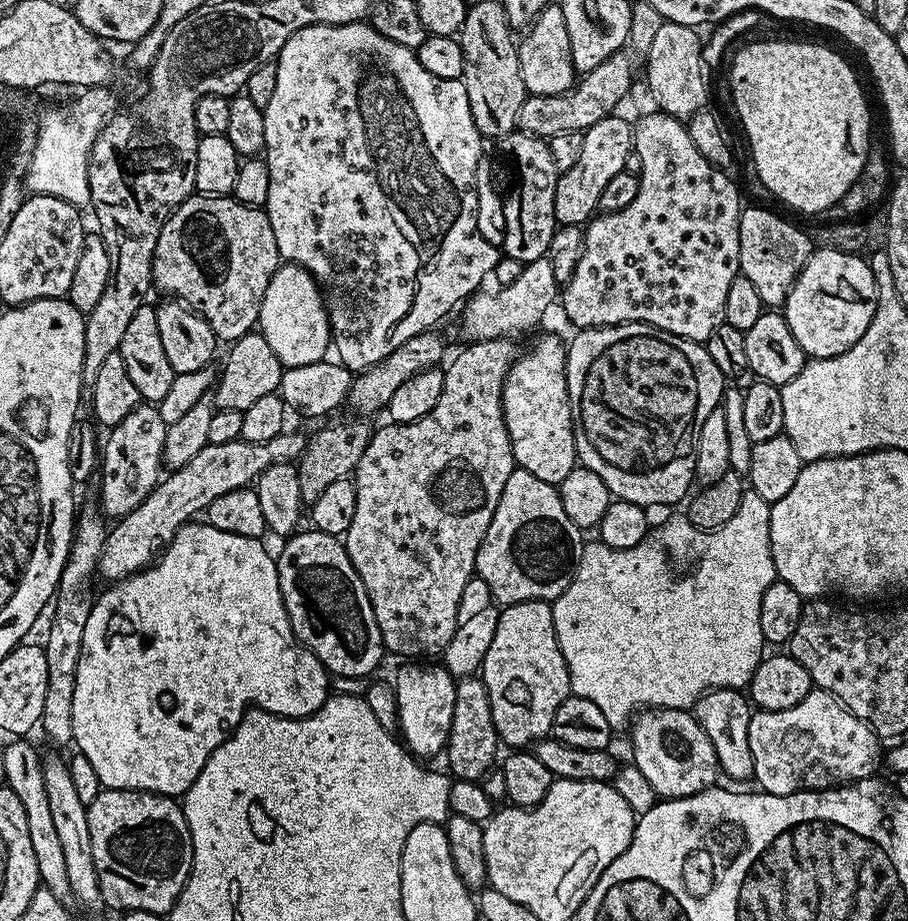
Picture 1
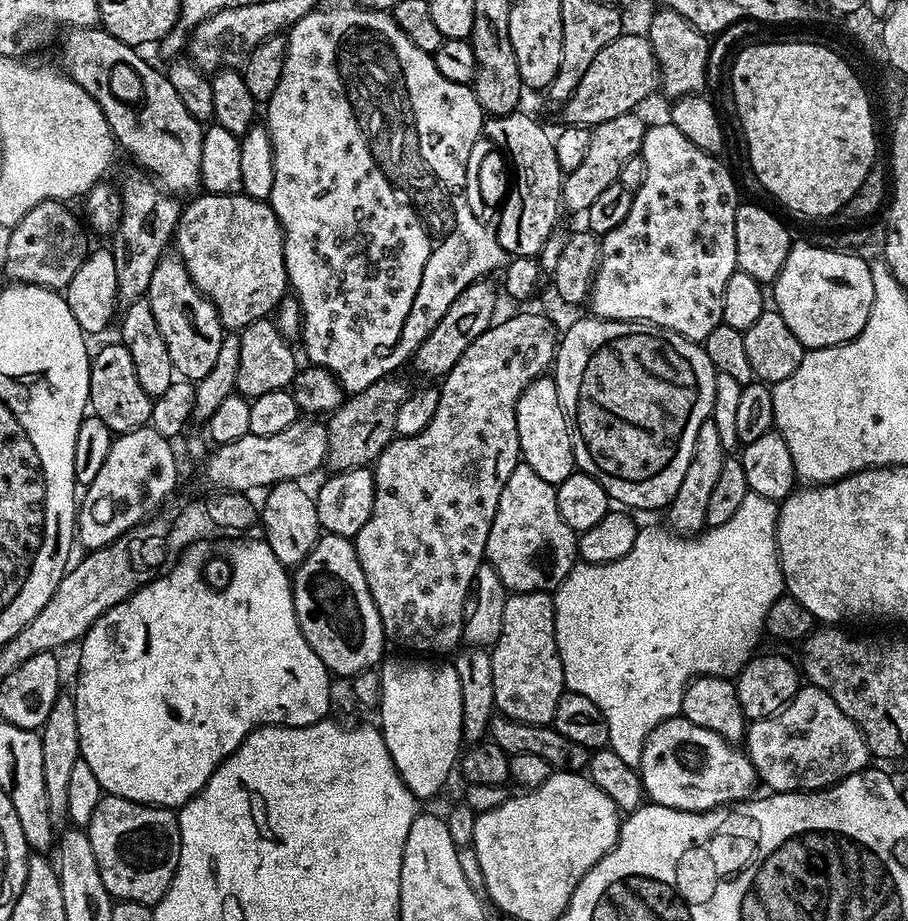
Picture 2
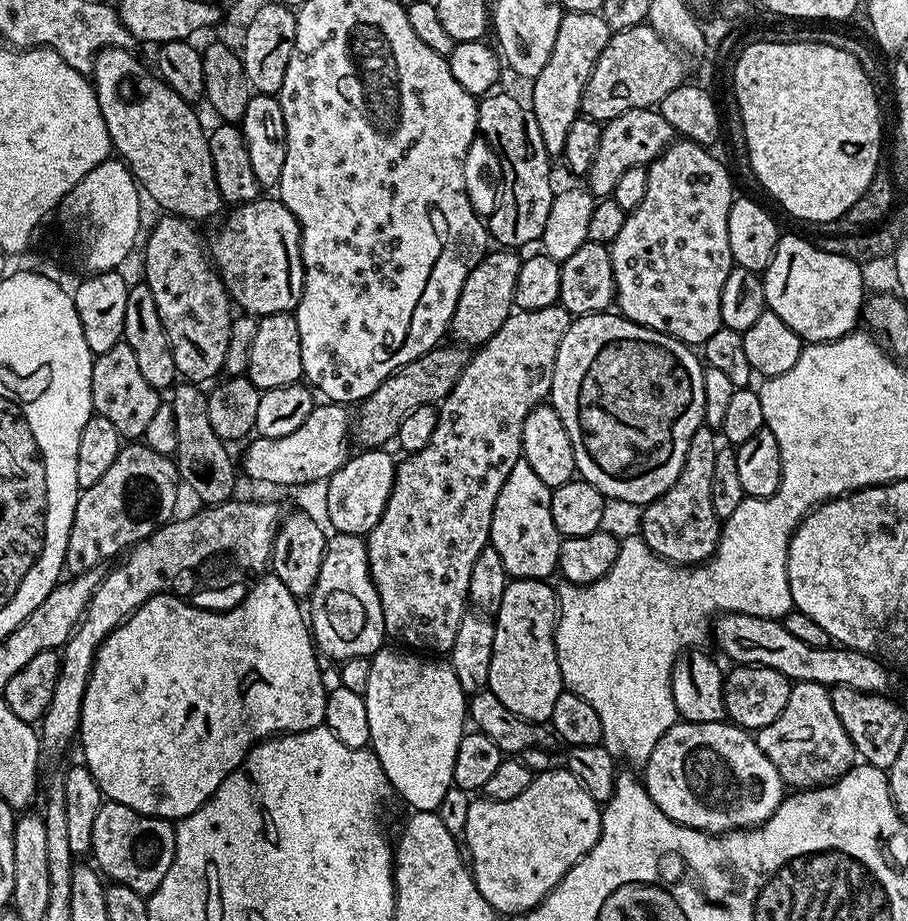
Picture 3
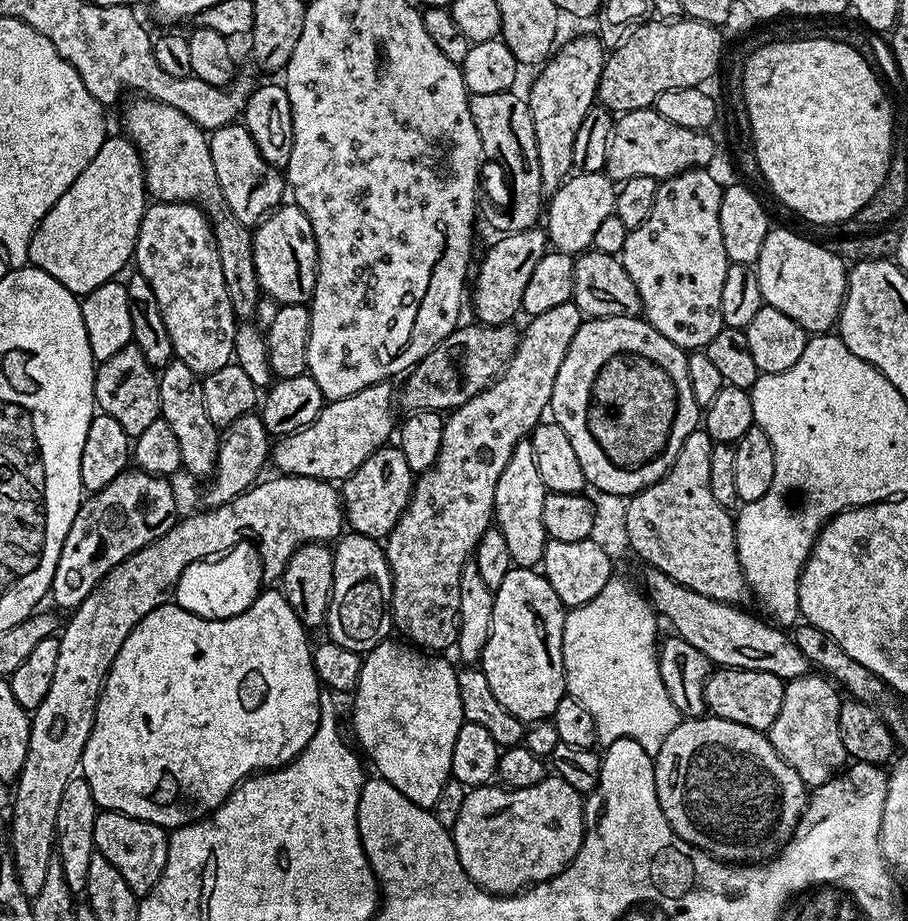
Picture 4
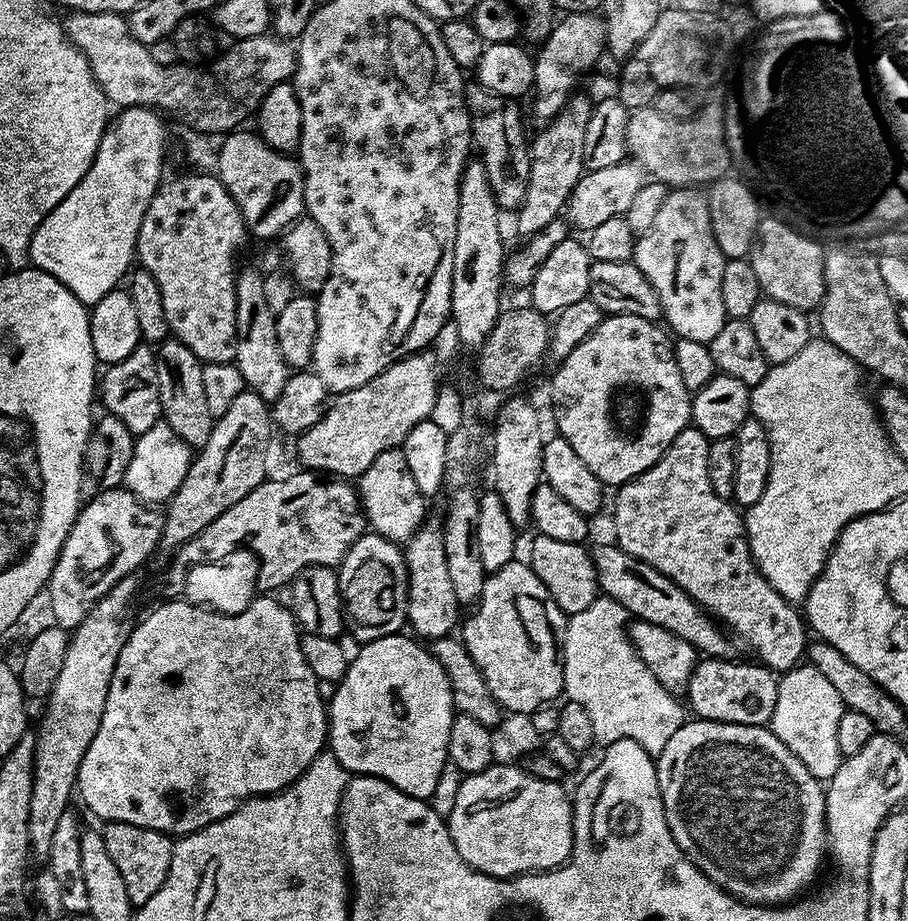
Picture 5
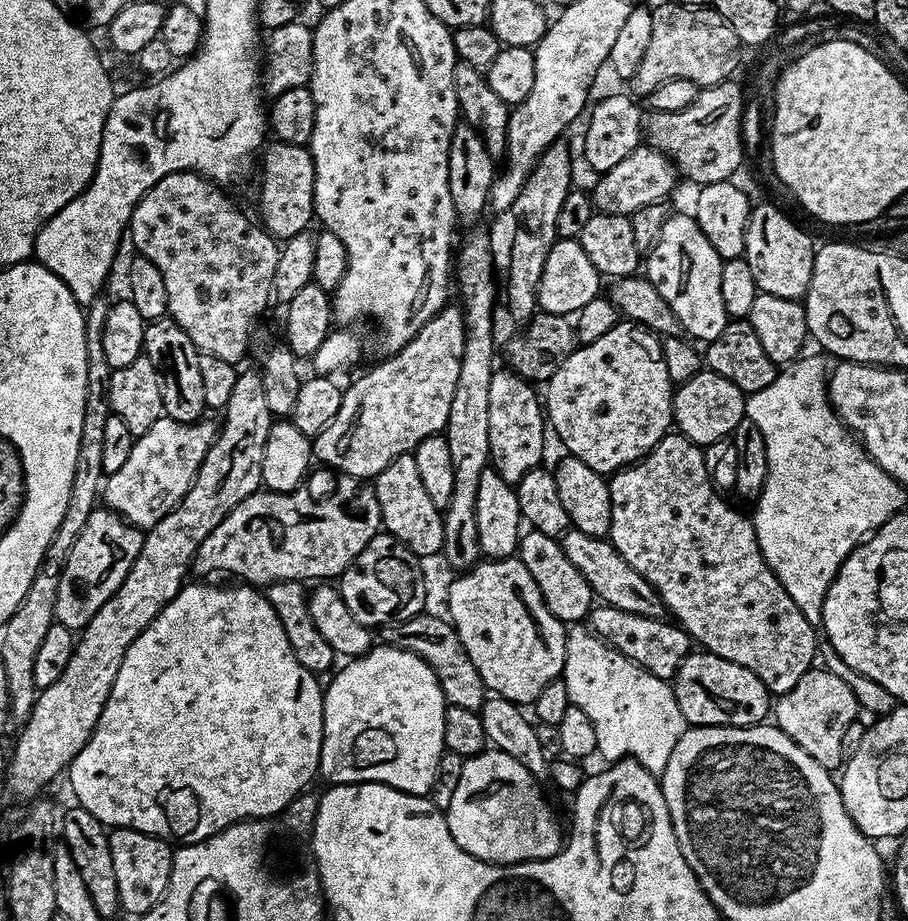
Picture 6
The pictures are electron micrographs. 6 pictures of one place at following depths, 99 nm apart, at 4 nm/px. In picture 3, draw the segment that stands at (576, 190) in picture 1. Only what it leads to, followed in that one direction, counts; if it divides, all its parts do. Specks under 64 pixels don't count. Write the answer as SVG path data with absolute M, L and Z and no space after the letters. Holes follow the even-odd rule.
M639 108L626 110L626 114L618 114L618 118L607 121L601 127L598 154L594 154L594 162L586 177L586 187L593 197L611 197L614 186L618 186L618 178L630 170L630 166L647 166L657 160L662 153L674 143L674 133L670 122L662 118L656 108Z

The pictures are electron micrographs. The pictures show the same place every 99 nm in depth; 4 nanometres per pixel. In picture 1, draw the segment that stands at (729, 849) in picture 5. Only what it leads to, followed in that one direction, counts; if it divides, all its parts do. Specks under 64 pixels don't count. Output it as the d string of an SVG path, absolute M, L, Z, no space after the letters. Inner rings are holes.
M649 708L641 711L631 721L631 732L631 763L635 764L638 770L642 770L642 775L650 782L650 786L654 786L657 797L681 800L683 796L693 796L717 783L716 776L719 777L721 771L718 758L714 754L714 746L710 746L706 730L702 730L702 726L691 711L682 708Z

